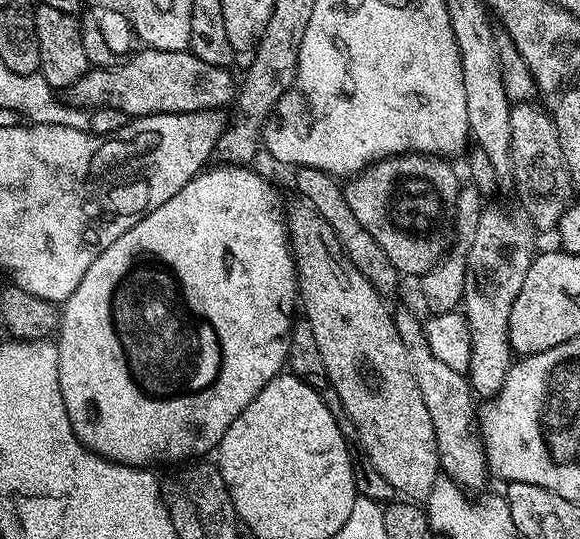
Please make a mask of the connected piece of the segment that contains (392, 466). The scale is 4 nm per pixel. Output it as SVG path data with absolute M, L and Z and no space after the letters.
M300 200L297 203L297 206L289 205L287 207L286 225L288 228L288 244L292 247L292 259L296 261L298 302L302 307L303 317L307 318L310 328L314 328L314 340L318 344L318 352L322 352L322 364L326 364L326 376L328 377L331 393L336 395L337 402L340 402L342 408L349 414L354 427L358 428L360 446L365 450L365 454L370 458L371 463L374 464L374 468L378 468L378 472L382 472L386 484L390 484L397 495L417 504L423 503L430 496L437 478L441 477L442 474L438 444L434 440L434 424L430 424L430 412L426 412L426 404L422 401L422 392L418 392L418 384L414 380L414 372L408 359L408 349L402 340L402 336L398 336L393 311L391 309L388 311L388 306L384 303L387 301L372 287L370 280L366 280L366 276L362 276L362 272L358 272L358 268L354 268L354 264L348 259L342 248L338 236L334 236L334 228L330 228L330 224L326 224L326 220L322 220L322 216L318 216L318 212L314 212L314 208L308 205L307 202Z

